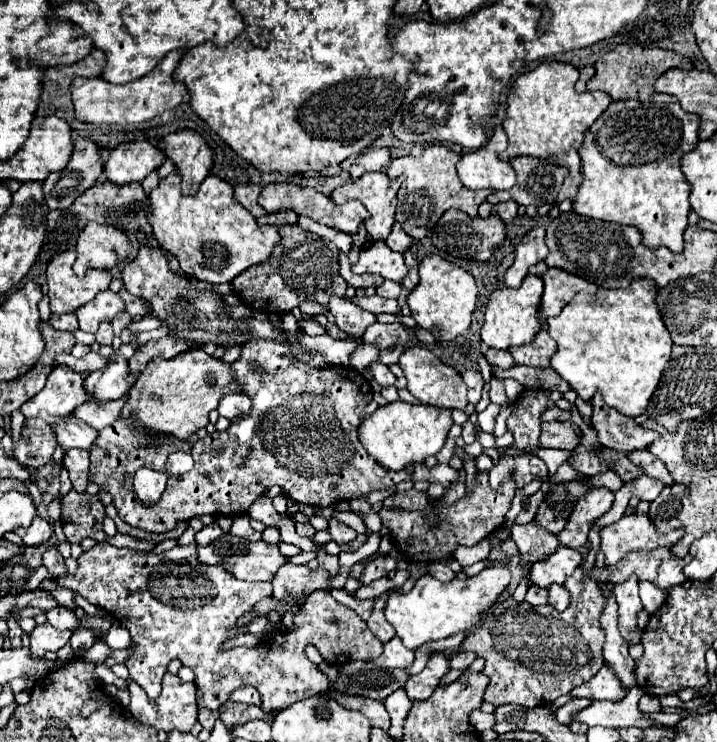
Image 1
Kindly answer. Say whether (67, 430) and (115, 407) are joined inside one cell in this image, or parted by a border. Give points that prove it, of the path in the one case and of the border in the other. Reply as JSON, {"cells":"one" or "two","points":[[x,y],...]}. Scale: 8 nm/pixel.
{"cells":"two","points":[[72,415],[80,419],[80,421],[84,422],[86,425],[92,427],[92,429],[97,429],[99,431]]}

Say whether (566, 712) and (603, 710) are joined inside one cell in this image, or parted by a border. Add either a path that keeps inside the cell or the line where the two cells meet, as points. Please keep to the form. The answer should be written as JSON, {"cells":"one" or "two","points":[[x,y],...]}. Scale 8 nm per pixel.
{"cells":"two","points":[[573,722],[573,717],[575,716],[575,714],[586,709],[586,707],[589,707],[592,704],[592,702]]}

